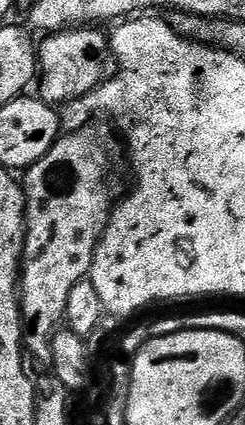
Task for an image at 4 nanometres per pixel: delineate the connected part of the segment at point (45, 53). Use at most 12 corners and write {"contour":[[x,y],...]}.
{"contour":[[77,26],[43,37],[39,99],[77,100],[111,80],[109,33]]}

